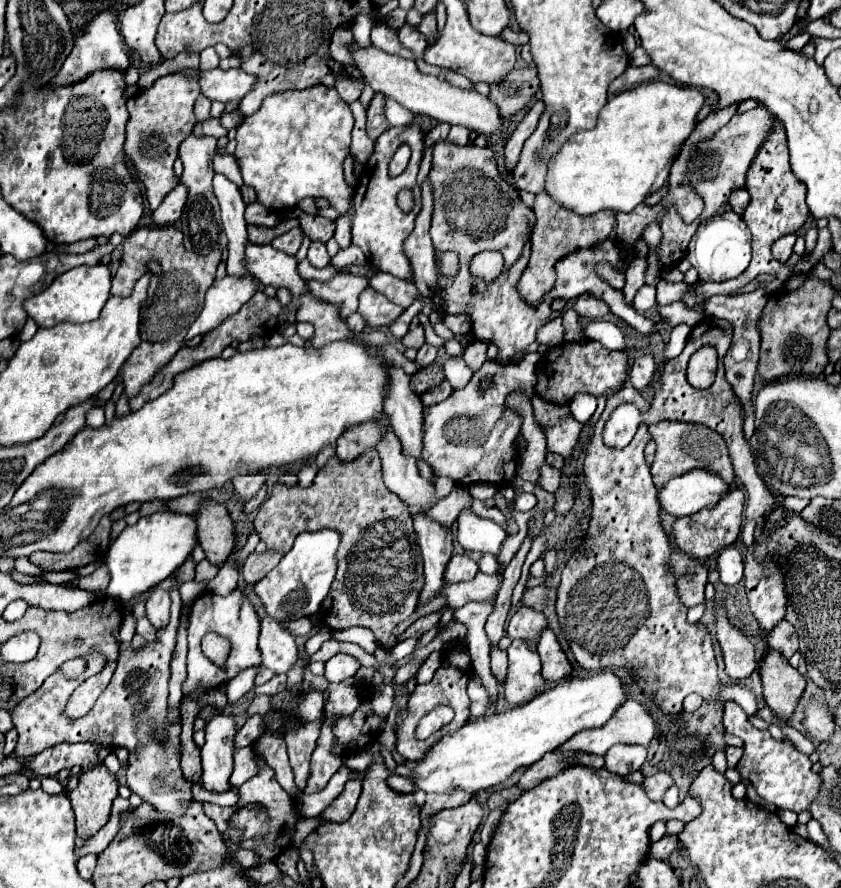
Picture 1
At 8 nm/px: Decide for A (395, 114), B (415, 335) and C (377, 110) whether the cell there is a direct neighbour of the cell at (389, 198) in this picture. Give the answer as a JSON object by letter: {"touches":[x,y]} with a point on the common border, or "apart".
{"A":{"touches":[399,126]},"B":"apart","C":{"touches":[382,133]}}

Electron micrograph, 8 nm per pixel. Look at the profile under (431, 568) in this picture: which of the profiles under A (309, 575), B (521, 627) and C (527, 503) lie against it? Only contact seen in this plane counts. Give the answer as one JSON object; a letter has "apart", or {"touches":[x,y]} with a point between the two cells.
{"A":"apart","B":"apart","C":"apart"}

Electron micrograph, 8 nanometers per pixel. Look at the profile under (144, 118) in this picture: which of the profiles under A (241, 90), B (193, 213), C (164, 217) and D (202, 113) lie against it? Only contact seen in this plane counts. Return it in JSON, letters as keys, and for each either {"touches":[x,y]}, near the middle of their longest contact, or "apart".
{"A":{"touches":[199,85]},"B":{"touches":[181,142]},"C":{"touches":[164,197]},"D":{"touches":[193,108]}}

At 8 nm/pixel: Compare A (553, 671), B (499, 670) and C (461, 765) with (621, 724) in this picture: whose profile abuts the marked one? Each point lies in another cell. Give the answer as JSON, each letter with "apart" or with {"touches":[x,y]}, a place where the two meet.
{"A":"apart","B":"apart","C":{"touches":[596,727]}}

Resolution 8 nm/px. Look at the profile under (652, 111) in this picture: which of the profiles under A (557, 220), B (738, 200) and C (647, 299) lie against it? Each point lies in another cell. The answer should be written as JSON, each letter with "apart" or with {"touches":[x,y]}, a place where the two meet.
{"A":{"touches":[573,210]},"B":"apart","C":"apart"}

